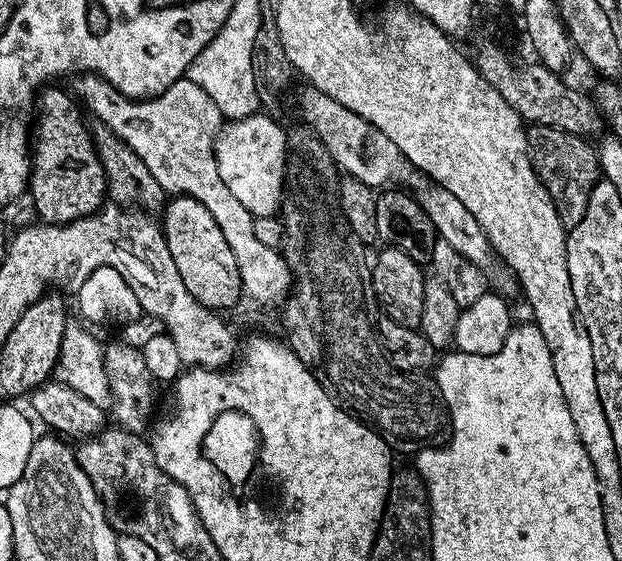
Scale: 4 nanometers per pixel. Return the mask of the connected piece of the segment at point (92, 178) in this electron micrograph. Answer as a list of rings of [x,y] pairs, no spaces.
[[[57,87],[42,88],[35,101],[35,136],[31,141],[31,172],[27,189],[30,194],[33,192],[33,205],[44,224],[70,225],[72,221],[89,217],[101,208],[107,197],[107,186],[103,163],[93,146],[90,126],[85,126],[85,117],[81,114],[82,106],[63,90],[53,88]]]

